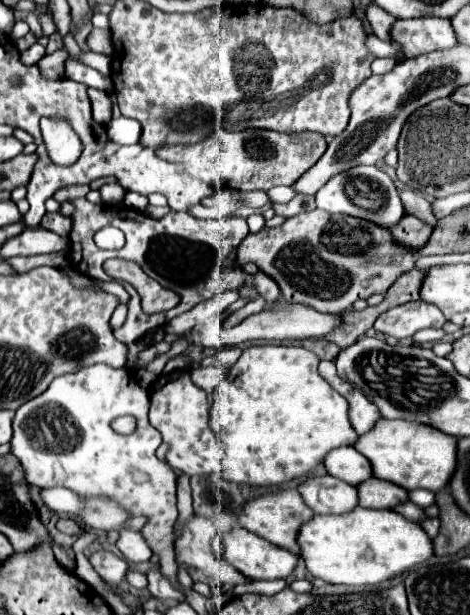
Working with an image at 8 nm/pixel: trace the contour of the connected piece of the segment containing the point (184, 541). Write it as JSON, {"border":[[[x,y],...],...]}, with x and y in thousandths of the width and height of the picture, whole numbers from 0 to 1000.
{"border":[[[406,839],[406,846],[398,849],[389,868],[372,885],[372,898],[385,917],[411,920],[466,946],[483,946],[496,953],[534,946],[517,933],[504,933],[487,920],[487,914],[470,911],[462,894],[453,894],[453,855],[436,842]]]}

